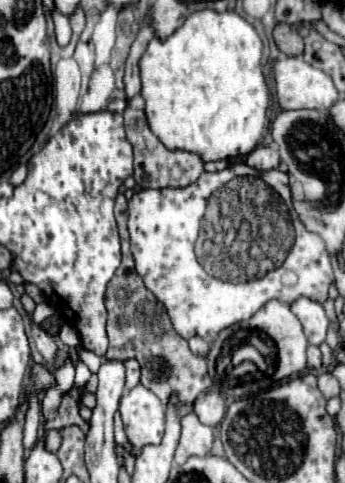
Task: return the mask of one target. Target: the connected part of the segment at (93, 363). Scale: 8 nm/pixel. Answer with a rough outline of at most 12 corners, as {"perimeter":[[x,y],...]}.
{"perimeter":[[88,349],[78,351],[78,359],[96,373],[101,358]]}

